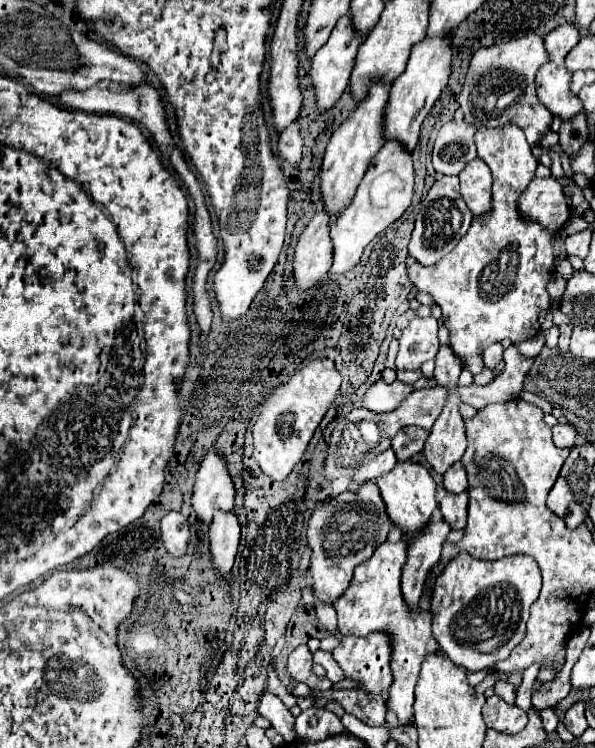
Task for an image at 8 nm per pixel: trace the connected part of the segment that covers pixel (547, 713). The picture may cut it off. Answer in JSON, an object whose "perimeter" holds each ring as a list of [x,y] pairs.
{"perimeter":[[[542,709],[540,710],[540,717],[542,719],[543,725],[544,725],[544,729],[547,732],[553,732],[556,730],[558,723],[559,723],[559,719],[555,713],[555,711],[553,711],[552,709]]]}

